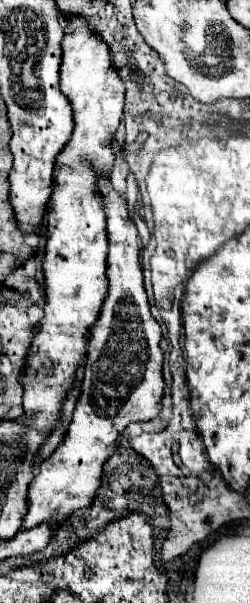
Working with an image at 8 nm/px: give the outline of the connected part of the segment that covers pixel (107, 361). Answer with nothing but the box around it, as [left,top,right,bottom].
[22,178,164,530]

